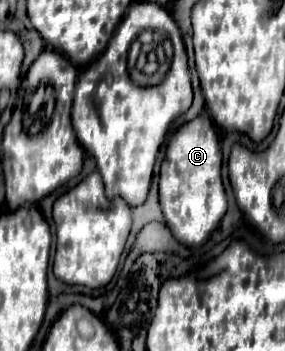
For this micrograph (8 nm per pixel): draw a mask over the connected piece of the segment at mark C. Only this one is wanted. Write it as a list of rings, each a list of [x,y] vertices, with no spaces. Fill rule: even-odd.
[[[208,113],[178,127],[166,147],[166,157],[160,169],[160,205],[166,225],[174,237],[188,245],[202,245],[220,225],[226,213],[226,191],[222,185],[222,151],[216,127]]]

